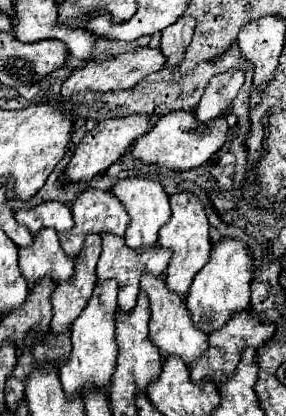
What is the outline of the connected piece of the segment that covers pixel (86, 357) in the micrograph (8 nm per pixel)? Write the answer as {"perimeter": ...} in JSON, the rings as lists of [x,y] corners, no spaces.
{"perimeter":[[[103,280],[95,284],[93,296],[89,298],[87,306],[81,310],[77,320],[71,326],[71,354],[65,364],[59,368],[59,376],[63,382],[65,394],[83,394],[87,382],[93,382],[99,390],[109,392],[109,380],[115,370],[117,360],[117,344],[115,344],[115,308],[117,308],[117,282]]]}

